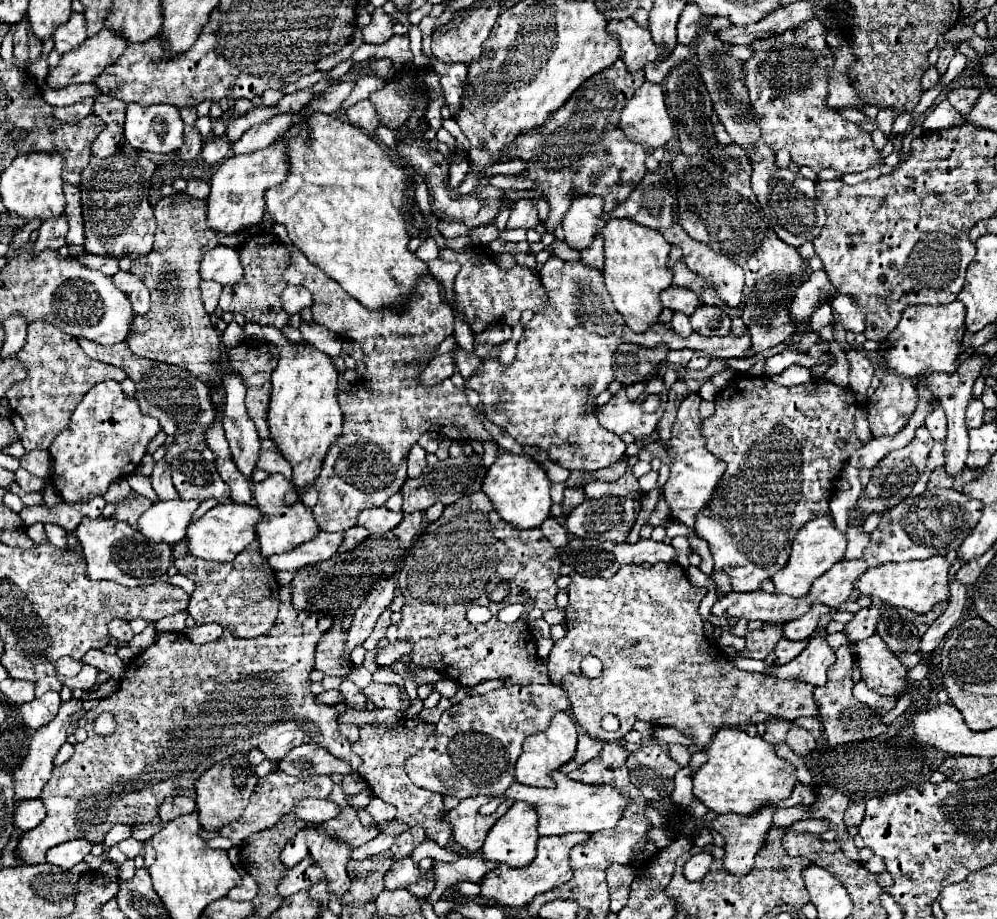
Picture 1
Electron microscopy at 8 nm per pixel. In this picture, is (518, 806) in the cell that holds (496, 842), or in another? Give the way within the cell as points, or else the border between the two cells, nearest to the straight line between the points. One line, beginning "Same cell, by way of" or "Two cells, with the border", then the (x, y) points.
Same cell, by way of (511, 825)

